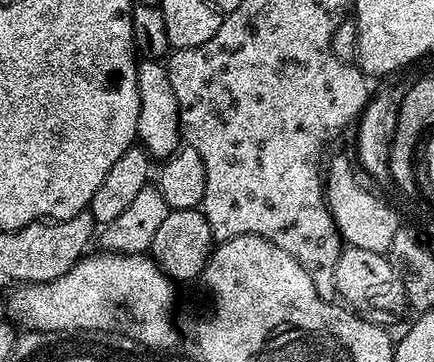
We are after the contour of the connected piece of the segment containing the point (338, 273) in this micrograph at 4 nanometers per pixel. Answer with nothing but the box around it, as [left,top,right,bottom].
[334,246,409,328]

